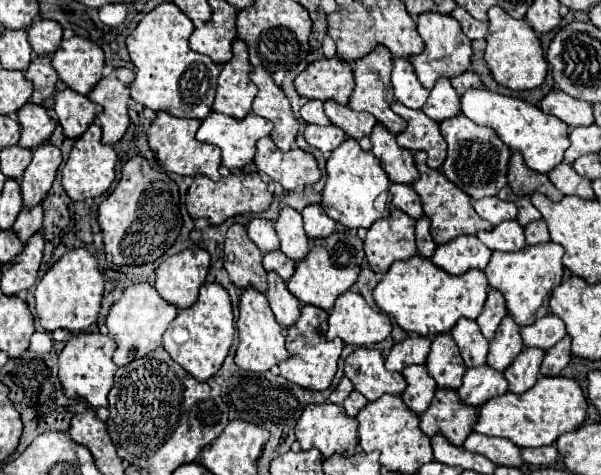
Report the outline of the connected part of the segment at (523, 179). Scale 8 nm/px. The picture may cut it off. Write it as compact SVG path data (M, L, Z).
M513 153L509 159L507 181L509 181L509 187L515 191L515 195L527 195L527 193L539 191L547 195L551 201L559 201L563 197L563 193L557 191L557 187L547 179L547 175L531 171L519 153Z

